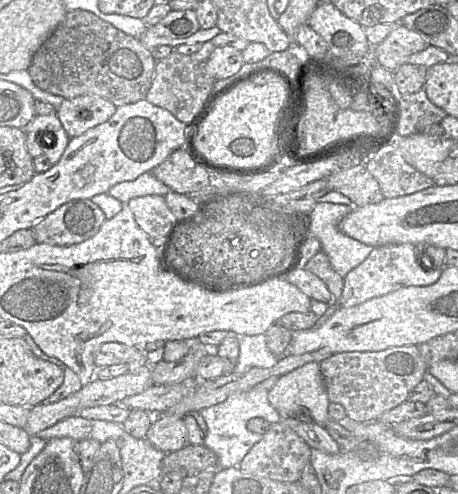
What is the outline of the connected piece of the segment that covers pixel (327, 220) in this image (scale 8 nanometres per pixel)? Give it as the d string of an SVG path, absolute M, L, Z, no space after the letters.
M329 191L318 199L310 216L306 220L310 236L316 237L321 243L321 250L328 256L333 269L345 277L349 271L361 264L374 249L354 238L344 234L339 229L339 223L356 208L351 200L337 191Z

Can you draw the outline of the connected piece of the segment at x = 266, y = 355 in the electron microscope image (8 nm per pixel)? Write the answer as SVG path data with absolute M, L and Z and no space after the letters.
M265 334L238 335L238 340L240 349L233 369L234 374L244 374L252 367L272 368L281 358L268 349Z

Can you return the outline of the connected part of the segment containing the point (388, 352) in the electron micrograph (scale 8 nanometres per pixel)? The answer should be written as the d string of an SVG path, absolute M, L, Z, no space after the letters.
M417 345L390 347L378 352L340 352L319 363L330 402L341 404L352 420L377 421L383 413L407 401L410 391L416 387L428 371Z

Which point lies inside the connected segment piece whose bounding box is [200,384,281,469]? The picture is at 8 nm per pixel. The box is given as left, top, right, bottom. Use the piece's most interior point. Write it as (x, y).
(228, 437)

